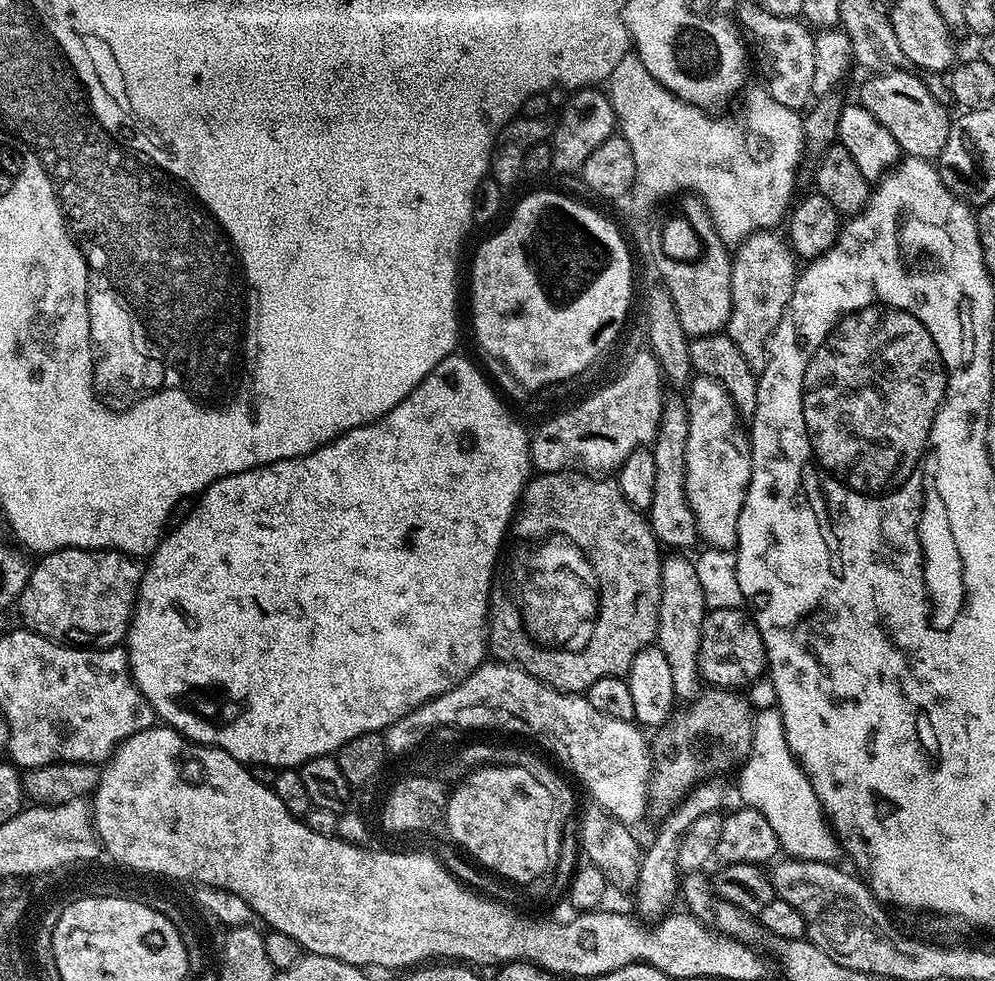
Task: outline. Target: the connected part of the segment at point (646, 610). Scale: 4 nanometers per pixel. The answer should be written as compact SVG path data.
M575 470L546 472L529 479L518 512L518 527L522 530L544 524L564 528L576 544L584 544L584 548L588 548L592 564L596 560L600 562L596 568L600 572L597 580L603 581L606 600L610 598L608 602L624 602L624 626L630 630L636 644L644 648L653 647L656 644L658 610L662 598L662 545L652 533L645 513L625 502L611 479L597 478Z

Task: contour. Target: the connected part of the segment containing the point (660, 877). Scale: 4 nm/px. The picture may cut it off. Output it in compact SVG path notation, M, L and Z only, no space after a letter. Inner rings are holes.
M697 783L695 787L689 788L684 799L679 801L671 809L672 812L660 824L660 829L656 832L656 837L652 840L652 845L643 849L640 857L641 868L640 878L637 880L634 889L636 904L640 907L639 915L644 918L660 918L669 911L668 908L675 900L678 900L678 889L682 880L678 875L676 863L678 862L678 850L680 849L680 837L702 818L711 812L720 812L724 804L724 792L716 784Z

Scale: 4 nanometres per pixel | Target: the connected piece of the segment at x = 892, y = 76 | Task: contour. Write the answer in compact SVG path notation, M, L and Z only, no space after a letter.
M907 71L884 72L881 76L870 77L860 88L858 102L870 110L870 114L874 114L886 130L890 130L905 157L917 156L920 160L932 162L942 154L942 146L946 146L946 138L950 134L950 115L919 80L921 77L915 71Z

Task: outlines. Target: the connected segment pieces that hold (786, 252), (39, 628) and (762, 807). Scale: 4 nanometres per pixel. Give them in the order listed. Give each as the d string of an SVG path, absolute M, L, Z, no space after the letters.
M772 230L750 234L735 249L732 256L732 309L726 335L730 338L730 342L734 342L734 346L738 346L738 351L746 357L746 363L750 366L750 370L757 374L766 370L769 358L768 341L771 340L778 322L782 322L782 314L794 294L798 275L796 253L792 251L791 244L783 235L775 236L776 234Z
M59 548L57 552L45 552L35 561L30 578L22 590L18 601L20 616L24 619L23 627L29 632L36 632L48 640L55 640L57 644L69 646L87 646L89 648L115 648L123 645L128 638L128 627L132 624L132 611L136 609L136 595L140 589L140 579L144 576L144 568L139 559L122 552L111 550L97 550L95 548Z
M777 707L762 709L752 718L751 750L746 759L738 780L738 792L742 798L741 803L745 807L758 810L766 822L778 835L781 851L791 859L804 861L822 861L835 863L842 856L842 846L836 839L835 833L829 826L823 808L817 795L814 794L813 784L803 768L797 763L796 757L789 748L786 740L785 724Z

